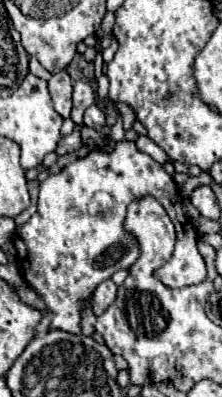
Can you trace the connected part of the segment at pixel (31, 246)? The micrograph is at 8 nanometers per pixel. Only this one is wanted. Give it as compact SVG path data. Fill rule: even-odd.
M118 142L112 154L106 152L90 152L86 158L76 160L68 168L64 168L58 176L50 176L40 184L40 200L38 210L32 218L16 230L16 238L24 242L24 258L22 258L22 272L24 280L30 288L34 288L46 304L42 314L52 312L50 330L64 330L70 334L80 334L80 300L92 296L94 288L108 280L116 270L130 268L136 262L136 242L128 238L126 230L122 228L122 220L126 214L128 202L140 196L154 196L166 208L170 220L176 226L178 234L178 268L168 268L168 286L170 288L184 288L192 284L200 284L206 278L206 266L197 248L198 232L186 218L184 224L184 210L178 198L178 188L172 176L168 176L158 162L154 162L148 154L140 152L134 142Z

